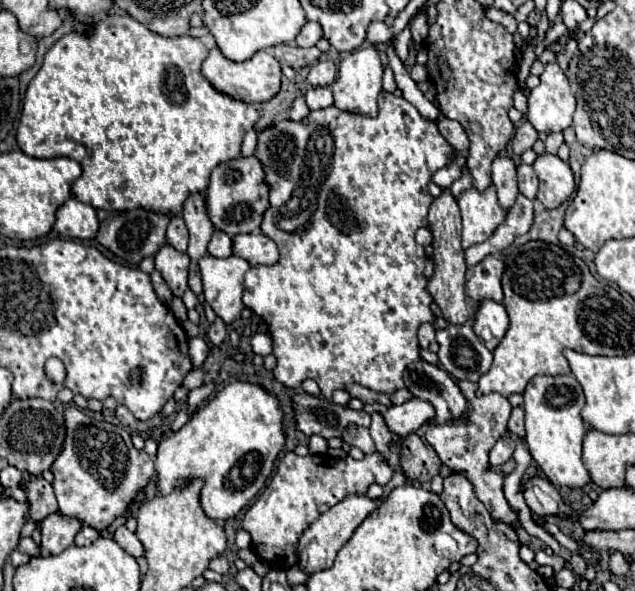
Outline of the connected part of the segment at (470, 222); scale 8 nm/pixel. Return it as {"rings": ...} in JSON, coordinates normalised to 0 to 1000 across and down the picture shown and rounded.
{"rings":[[[770,315],[764,325],[735,321],[720,345],[729,369],[729,420],[764,409],[764,403],[770,403],[795,372],[795,359],[783,342],[776,315]]]}

